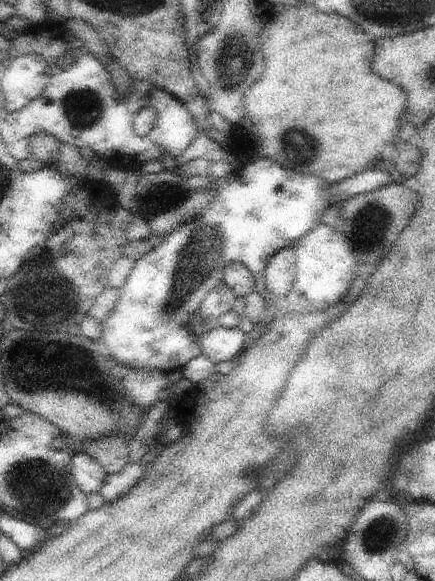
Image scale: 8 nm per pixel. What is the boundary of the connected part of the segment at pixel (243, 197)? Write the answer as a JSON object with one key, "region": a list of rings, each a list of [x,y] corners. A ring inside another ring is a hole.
{"region":[[[259,157],[256,160],[246,161],[242,166],[238,169],[233,170],[224,181],[224,184],[219,188],[217,194],[212,196],[212,199],[209,200],[208,204],[201,211],[201,215],[195,217],[195,219],[188,220],[185,222],[185,225],[176,227],[167,237],[162,238],[160,242],[155,246],[153,251],[150,251],[147,255],[144,255],[139,261],[136,261],[134,268],[130,271],[123,287],[120,289],[120,297],[119,301],[115,305],[115,309],[113,309],[113,313],[110,313],[109,317],[105,319],[102,323],[102,333],[101,338],[103,338],[103,343],[107,345],[107,349],[109,349],[109,353],[113,355],[113,359],[117,361],[117,363],[121,363],[121,365],[125,365],[127,369],[129,367],[133,367],[133,369],[159,369],[165,373],[165,375],[171,375],[171,373],[177,373],[177,376],[184,369],[184,367],[191,361],[194,357],[197,357],[202,353],[201,349],[201,336],[194,333],[190,326],[189,321],[190,318],[193,318],[198,315],[199,307],[201,307],[201,303],[207,294],[217,287],[223,281],[224,278],[224,269],[231,263],[231,261],[241,261],[243,265],[253,274],[255,278],[256,285],[255,291],[262,295],[267,294],[267,281],[266,281],[266,267],[271,258],[281,251],[281,249],[285,249],[285,247],[293,246],[297,243],[297,240],[300,240],[306,233],[309,233],[312,229],[315,229],[319,223],[322,222],[323,215],[325,215],[325,211],[329,209],[331,203],[331,197],[333,197],[333,193],[345,193],[345,195],[353,195],[367,193],[376,189],[381,189],[381,187],[385,187],[388,183],[392,182],[391,174],[386,169],[380,170],[365,170],[360,174],[355,175],[355,177],[350,177],[341,183],[337,183],[337,185],[329,185],[327,181],[323,181],[321,177],[317,177],[317,175],[309,175],[304,173],[299,173],[290,169],[285,169],[283,165],[279,165],[277,161],[273,161],[273,159],[267,159],[267,157]]]}

